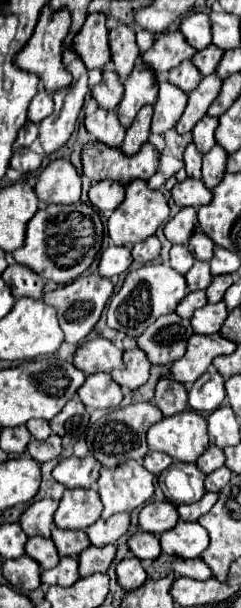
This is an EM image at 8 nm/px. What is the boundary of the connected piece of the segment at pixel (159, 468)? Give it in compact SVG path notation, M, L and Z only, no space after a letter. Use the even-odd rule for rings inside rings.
M147 452L147 456L143 458L143 466L149 472L153 472L155 476L159 476L171 464L173 464L173 458L169 454L163 454L163 452Z

